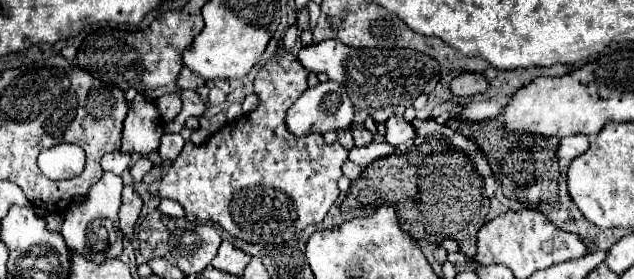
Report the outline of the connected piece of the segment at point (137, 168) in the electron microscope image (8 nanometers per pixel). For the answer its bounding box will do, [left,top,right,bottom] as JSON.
[129,158,151,182]

